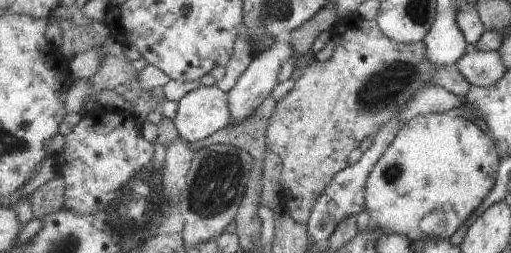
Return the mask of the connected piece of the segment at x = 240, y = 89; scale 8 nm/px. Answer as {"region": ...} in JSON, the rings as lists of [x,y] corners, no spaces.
{"region":[[[278,43],[254,58],[248,71],[239,78],[229,94],[230,125],[236,126],[251,117],[277,87],[279,69],[294,56],[288,43]]]}

